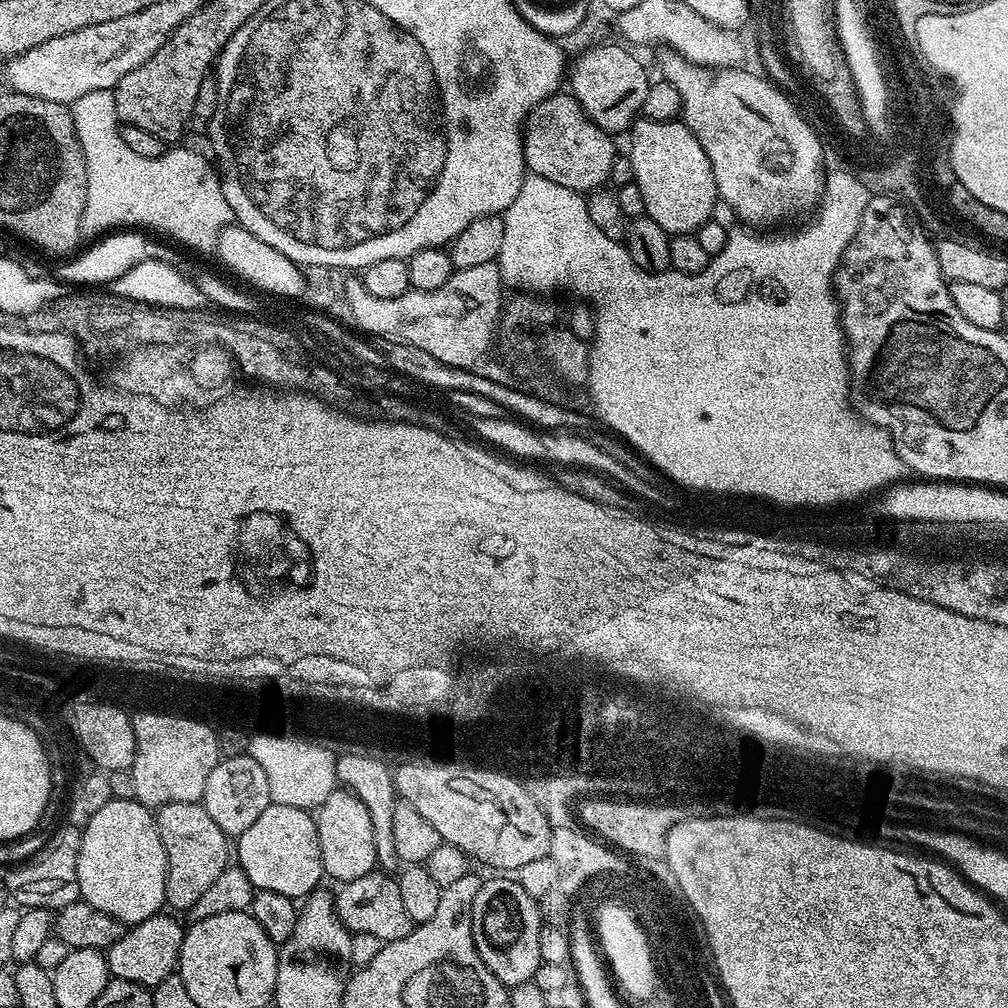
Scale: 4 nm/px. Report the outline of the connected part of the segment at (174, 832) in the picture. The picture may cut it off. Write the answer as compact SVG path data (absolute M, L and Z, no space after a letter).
M170 802L155 809L158 838L166 850L166 890L164 903L177 913L187 913L200 895L230 867L230 838L206 814L203 803Z

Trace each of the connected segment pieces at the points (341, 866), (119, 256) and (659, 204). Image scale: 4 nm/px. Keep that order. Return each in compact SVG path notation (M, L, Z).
M335 790L319 806L314 819L322 850L324 875L329 881L332 879L345 884L354 878L362 878L362 874L373 872L377 867L374 826L370 826L370 813L355 794L347 790Z
M116 230L95 242L89 243L92 245L88 249L85 247L83 250L77 251L67 261L69 264L64 268L63 283L68 286L71 286L71 284L100 284L100 286L106 286L110 282L114 282L114 278L122 278L122 274L126 274L126 270L138 266L138 262L153 260L154 262L166 262L170 266L174 266L174 270L178 270L178 274L190 278L190 282L194 282L194 286L198 286L198 290L202 290L204 299L209 305L217 304L218 307L225 308L229 314L235 314L240 308L247 307L247 296L244 295L242 287L235 283L232 283L233 285L227 284L222 277L215 276L210 269L203 268L196 260L191 260L188 257L191 255L187 251L181 250L163 239L160 239L161 241L151 240L148 236L151 235L140 230Z
M637 118L632 121L630 129L630 137L632 136L632 145L626 148L626 155L630 158L630 162L634 166L634 183L642 192L642 199L645 203L644 211L650 218L654 218L654 222L658 222L658 226L662 226L662 230L668 232L669 237L686 236L695 234L707 220L713 219L712 212L718 205L718 197L716 194L716 183L714 182L714 170L710 170L710 158L706 158L706 150L702 150L702 142L698 142L698 138L694 138L692 131L687 128L679 119L675 120L646 120Z

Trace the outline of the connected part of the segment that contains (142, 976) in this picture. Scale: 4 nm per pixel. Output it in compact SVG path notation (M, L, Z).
M157 914L146 918L142 922L131 925L114 942L114 946L106 949L108 957L108 971L117 980L141 984L146 989L155 988L158 982L162 982L167 976L177 971L180 963L180 951L182 950L182 938L185 925L175 920L177 917Z

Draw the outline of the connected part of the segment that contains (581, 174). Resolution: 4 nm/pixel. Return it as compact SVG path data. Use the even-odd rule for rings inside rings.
M561 90L538 102L538 106L532 108L528 119L524 121L522 135L524 137L524 166L531 175L550 178L550 182L558 182L558 186L566 186L581 194L603 189L608 184L610 166L618 155L618 148L612 145L613 137L603 132L567 91Z

